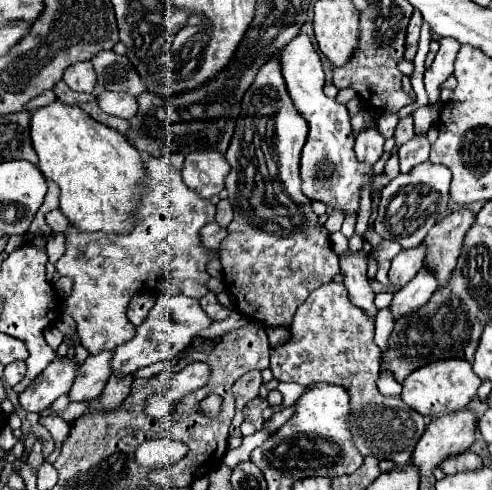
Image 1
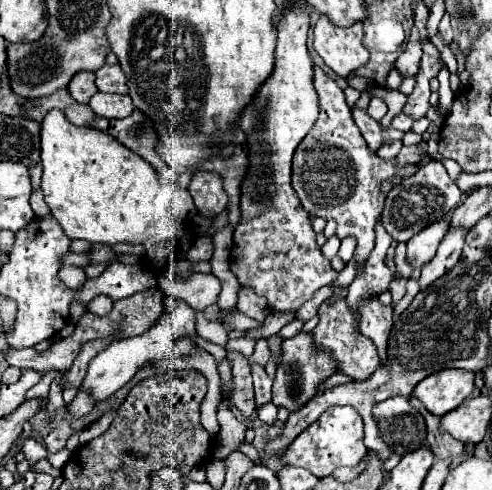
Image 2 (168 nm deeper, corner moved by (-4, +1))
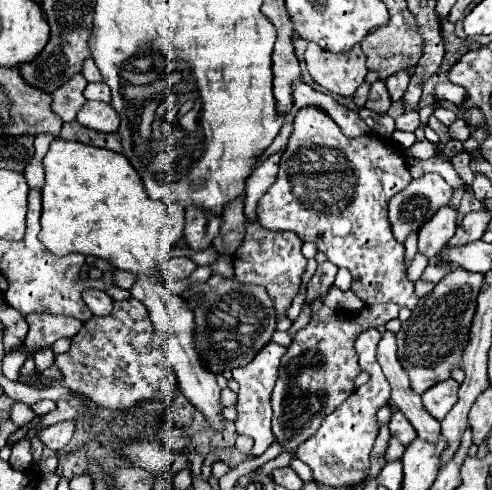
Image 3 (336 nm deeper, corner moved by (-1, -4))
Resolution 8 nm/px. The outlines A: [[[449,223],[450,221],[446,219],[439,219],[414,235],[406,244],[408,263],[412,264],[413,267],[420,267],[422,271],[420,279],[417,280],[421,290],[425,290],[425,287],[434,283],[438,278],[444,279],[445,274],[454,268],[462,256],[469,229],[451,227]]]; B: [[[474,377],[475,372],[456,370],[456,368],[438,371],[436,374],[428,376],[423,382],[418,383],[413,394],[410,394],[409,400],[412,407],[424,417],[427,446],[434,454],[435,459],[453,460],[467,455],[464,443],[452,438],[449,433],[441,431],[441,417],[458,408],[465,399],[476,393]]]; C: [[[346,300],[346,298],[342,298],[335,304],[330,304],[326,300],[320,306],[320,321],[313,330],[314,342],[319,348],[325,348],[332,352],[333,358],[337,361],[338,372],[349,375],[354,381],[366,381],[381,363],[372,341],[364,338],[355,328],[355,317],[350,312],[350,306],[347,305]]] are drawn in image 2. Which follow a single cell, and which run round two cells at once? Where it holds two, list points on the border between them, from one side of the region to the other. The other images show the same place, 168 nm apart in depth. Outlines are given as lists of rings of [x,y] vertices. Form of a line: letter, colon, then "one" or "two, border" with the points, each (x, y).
A: two, border (451, 227), (443, 236), (434, 255), (421, 268)
B: two, border (413, 393), (427, 410), (440, 418)
C: one

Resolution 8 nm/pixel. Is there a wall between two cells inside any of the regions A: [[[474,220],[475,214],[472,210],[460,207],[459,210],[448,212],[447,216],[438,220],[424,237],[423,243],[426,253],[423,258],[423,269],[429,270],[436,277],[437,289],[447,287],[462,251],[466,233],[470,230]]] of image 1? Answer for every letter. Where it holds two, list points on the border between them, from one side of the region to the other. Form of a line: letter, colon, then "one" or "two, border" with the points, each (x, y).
A: one

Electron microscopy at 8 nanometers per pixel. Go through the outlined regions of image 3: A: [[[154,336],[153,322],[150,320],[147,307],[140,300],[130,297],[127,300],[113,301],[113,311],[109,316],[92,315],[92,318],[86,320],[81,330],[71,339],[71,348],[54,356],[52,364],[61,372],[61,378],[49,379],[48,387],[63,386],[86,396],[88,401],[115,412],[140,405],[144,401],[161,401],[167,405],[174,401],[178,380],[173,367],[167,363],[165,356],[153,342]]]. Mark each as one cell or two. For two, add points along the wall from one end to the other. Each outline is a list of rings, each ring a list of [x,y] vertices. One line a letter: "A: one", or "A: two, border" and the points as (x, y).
A: one

